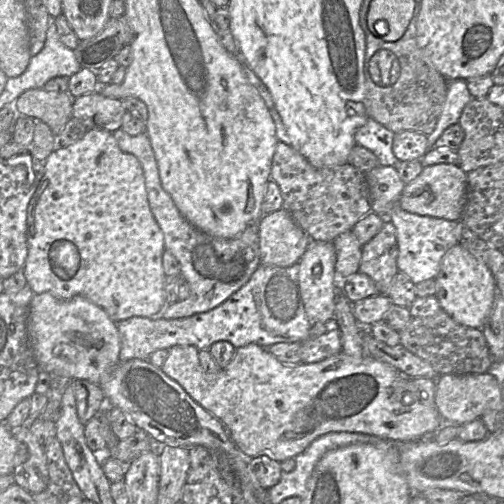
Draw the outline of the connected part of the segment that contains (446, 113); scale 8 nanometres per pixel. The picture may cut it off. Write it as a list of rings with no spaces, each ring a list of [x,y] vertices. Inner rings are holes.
[[[454,79],[447,82],[446,99],[442,112],[437,120],[434,130],[428,135],[429,149],[435,147],[437,139],[449,126],[458,123],[466,104],[472,99],[466,80]]]

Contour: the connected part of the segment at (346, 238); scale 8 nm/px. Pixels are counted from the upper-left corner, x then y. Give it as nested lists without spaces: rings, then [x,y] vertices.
[[[352,230],[343,232],[333,240],[336,253],[335,271],[344,280],[359,271],[362,247]]]

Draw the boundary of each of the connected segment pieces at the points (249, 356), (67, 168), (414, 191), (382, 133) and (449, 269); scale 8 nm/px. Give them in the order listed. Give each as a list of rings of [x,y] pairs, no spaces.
[[[251,343],[236,349],[233,359],[225,367],[220,369],[214,381],[208,381],[205,372],[199,362],[199,350],[191,345],[177,345],[168,350],[168,357],[161,370],[175,380],[200,406],[204,407],[216,419],[221,421],[230,438],[247,458],[268,454],[274,460],[283,462],[288,458],[295,458],[302,453],[314,440],[329,432],[355,432],[378,437],[379,439],[394,440],[394,442],[413,443],[425,436],[435,434],[443,425],[438,409],[435,405],[425,405],[419,401],[414,402],[414,394],[406,391],[406,383],[409,379],[416,378],[405,375],[393,366],[366,355],[363,358],[355,358],[345,354],[343,351],[316,363],[300,363],[288,365],[278,361],[269,351],[257,344]]]
[[[94,128],[89,129],[83,138],[72,145],[57,145],[44,161],[44,166],[45,171],[43,177],[38,184],[36,192],[31,198],[27,209],[28,254],[23,268],[27,286],[34,294],[48,292],[53,296],[62,299],[83,296],[101,307],[114,322],[126,320],[130,317],[151,318],[160,316],[167,305],[164,294],[164,280],[166,275],[162,263],[162,256],[165,251],[164,235],[151,212],[145,186],[143,167],[137,157],[131,153],[126,153],[119,148],[113,132]]]
[[[454,164],[425,166],[415,180],[404,186],[399,204],[403,210],[418,215],[460,221],[466,204],[466,173]]]
[[[369,117],[367,122],[355,132],[354,139],[356,144],[372,151],[381,166],[397,169],[402,161],[392,150],[394,135],[391,130]]]
[[[458,243],[443,256],[435,283],[435,295],[444,312],[460,325],[482,329],[496,294],[493,274],[484,262]]]

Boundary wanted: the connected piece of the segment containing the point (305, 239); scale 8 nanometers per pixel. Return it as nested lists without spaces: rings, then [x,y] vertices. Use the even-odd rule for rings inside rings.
[[[283,208],[263,215],[258,224],[260,261],[264,265],[285,268],[298,264],[312,241]]]

